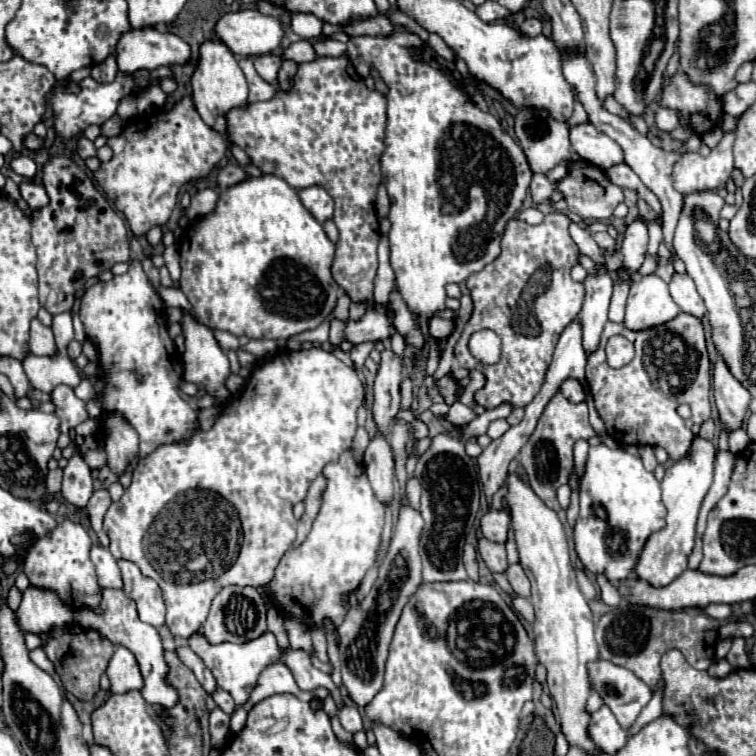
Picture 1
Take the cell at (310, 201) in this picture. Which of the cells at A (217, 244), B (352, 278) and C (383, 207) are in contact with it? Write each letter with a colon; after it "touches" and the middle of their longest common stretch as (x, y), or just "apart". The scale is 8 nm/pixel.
A: touches (307, 208)
B: touches (325, 191)
C: apart

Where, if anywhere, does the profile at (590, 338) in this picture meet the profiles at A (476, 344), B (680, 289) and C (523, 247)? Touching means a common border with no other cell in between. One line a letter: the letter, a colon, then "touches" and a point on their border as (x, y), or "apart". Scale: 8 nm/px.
A: apart
B: apart
C: touches (582, 301)

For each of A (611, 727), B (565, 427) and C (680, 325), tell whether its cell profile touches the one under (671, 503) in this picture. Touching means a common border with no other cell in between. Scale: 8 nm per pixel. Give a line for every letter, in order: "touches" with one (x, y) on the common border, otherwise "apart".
A: apart
B: apart
C: touches (687, 452)

